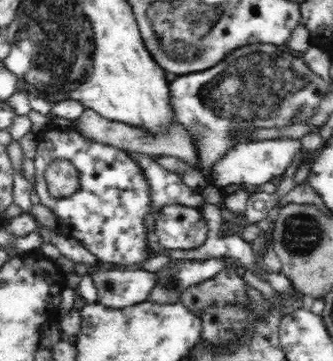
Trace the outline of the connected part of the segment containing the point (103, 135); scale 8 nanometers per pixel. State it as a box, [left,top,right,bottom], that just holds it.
[73,108,198,168]

